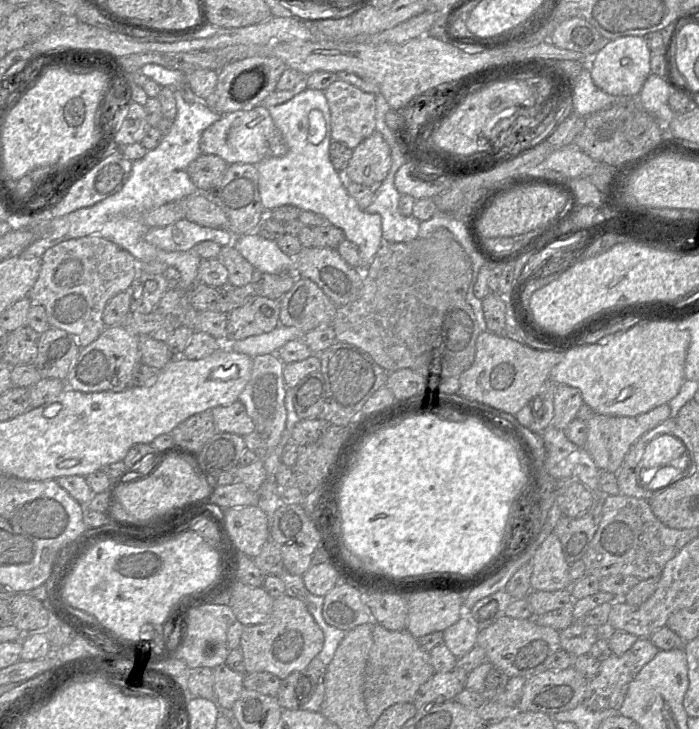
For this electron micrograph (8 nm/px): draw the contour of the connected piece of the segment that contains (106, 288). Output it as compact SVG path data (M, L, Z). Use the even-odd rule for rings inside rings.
M85 236L63 241L48 250L41 257L41 268L37 281L28 293L32 303L45 308L51 327L62 329L73 335L80 347L85 347L98 338L106 328L103 311L106 303L116 294L129 291L139 272L135 257L112 241L99 236Z

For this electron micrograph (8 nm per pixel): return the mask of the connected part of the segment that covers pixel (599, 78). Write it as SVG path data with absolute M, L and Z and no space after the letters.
M624 36L608 41L587 63L592 80L600 90L615 96L636 96L651 74L650 60L651 51L643 37Z

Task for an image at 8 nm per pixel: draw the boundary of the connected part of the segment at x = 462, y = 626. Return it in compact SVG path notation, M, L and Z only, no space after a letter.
M467 614L443 631L443 643L460 658L468 653L476 644L479 628L471 621Z

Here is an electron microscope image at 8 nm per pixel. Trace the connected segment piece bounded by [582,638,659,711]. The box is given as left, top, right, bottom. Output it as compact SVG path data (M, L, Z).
M638 638L632 647L623 655L612 654L600 662L598 674L588 680L588 686L582 705L590 711L615 709L619 711L627 694L630 683L644 665L651 661L658 652L658 648L649 638Z

